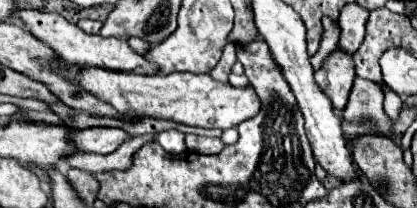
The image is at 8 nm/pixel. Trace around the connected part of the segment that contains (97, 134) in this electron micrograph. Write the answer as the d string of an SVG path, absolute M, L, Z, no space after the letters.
M88 128L72 132L74 146L80 152L112 154L124 142L124 130L120 128Z

